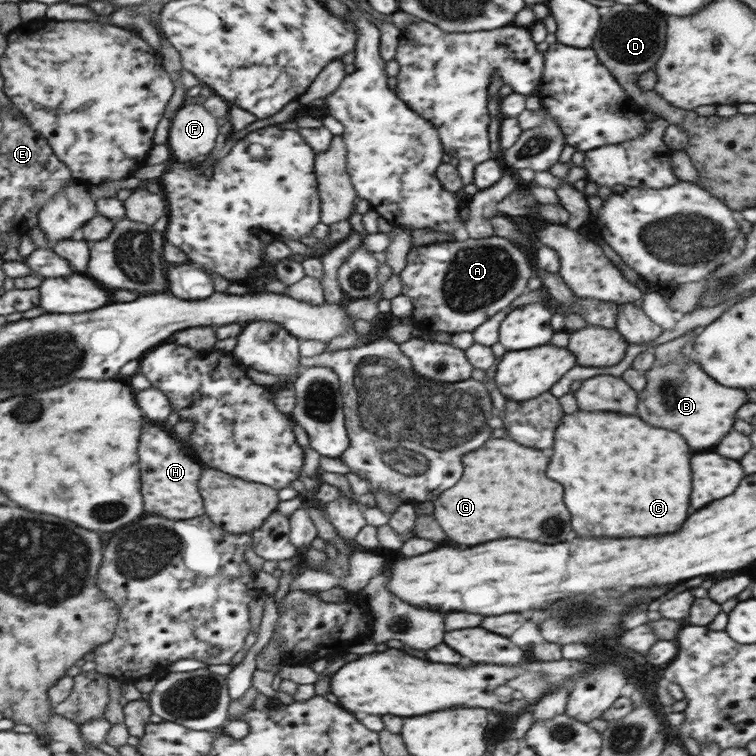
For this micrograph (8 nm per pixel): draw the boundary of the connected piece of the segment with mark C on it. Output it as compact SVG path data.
M575 412L565 416L565 422L557 426L557 446L553 446L549 478L565 486L565 506L569 506L569 514L573 514L573 532L577 536L647 538L671 534L685 522L691 492L689 456L691 450L679 434L647 426L637 416L621 416L613 412Z

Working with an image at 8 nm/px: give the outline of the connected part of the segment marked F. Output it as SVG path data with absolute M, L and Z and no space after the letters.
M188 100L172 119L168 146L173 160L189 163L201 154L209 156L221 134L219 128L217 117L203 106L201 100Z

